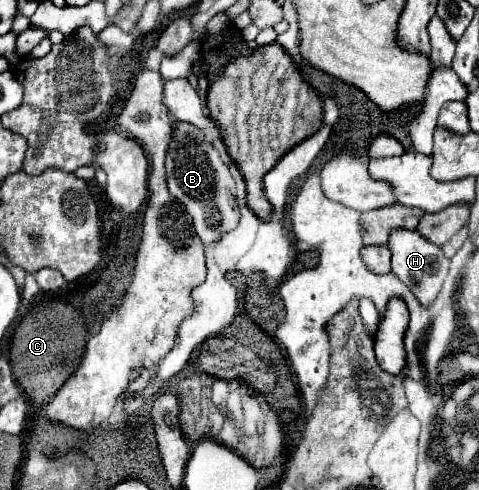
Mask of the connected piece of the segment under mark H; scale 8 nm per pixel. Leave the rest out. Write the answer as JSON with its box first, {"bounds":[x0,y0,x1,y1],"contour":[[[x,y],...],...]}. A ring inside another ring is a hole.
{"bounds":[388,229,448,305],"contour":[[[400,229],[390,233],[388,239],[388,247],[392,251],[392,273],[398,275],[410,289],[412,293],[418,297],[418,301],[422,305],[430,305],[434,301],[434,297],[438,295],[444,277],[448,275],[448,257],[442,253],[442,249],[430,241],[426,241],[418,231],[410,231],[410,229]]]}

